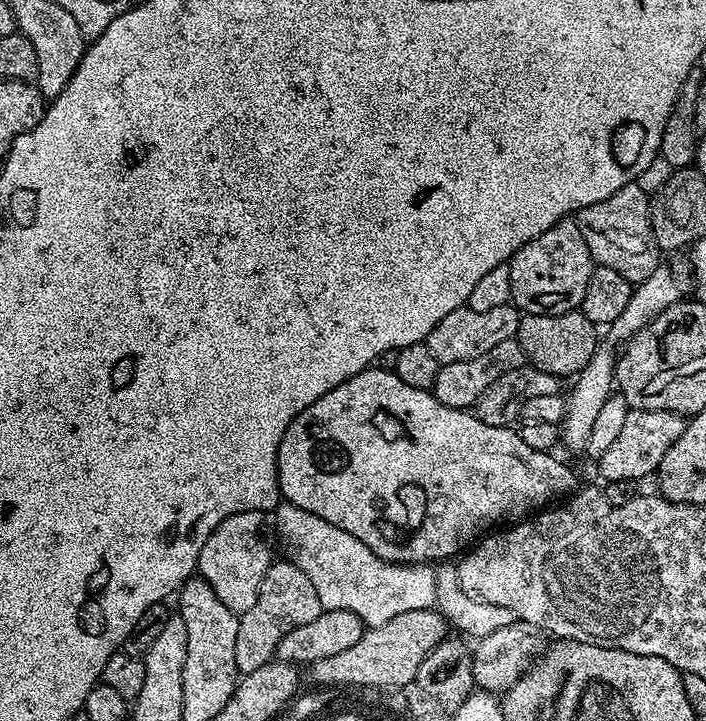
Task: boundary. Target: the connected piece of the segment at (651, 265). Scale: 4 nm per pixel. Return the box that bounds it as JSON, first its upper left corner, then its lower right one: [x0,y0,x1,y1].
[574,182,662,285]

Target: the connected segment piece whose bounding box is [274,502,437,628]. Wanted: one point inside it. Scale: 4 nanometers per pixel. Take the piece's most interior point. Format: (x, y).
(347, 575)

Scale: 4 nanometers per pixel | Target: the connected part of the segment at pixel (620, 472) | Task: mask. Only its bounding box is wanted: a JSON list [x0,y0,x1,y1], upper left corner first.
[598,408,685,481]

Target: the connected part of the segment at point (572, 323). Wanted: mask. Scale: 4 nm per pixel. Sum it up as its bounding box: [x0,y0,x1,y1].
[515,310,598,378]

